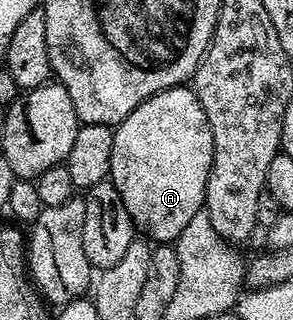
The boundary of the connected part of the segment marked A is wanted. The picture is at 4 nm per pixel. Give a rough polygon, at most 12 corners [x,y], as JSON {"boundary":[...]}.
{"boundary":[[190,86],[114,128],[108,179],[134,227],[177,241],[213,153]]}

